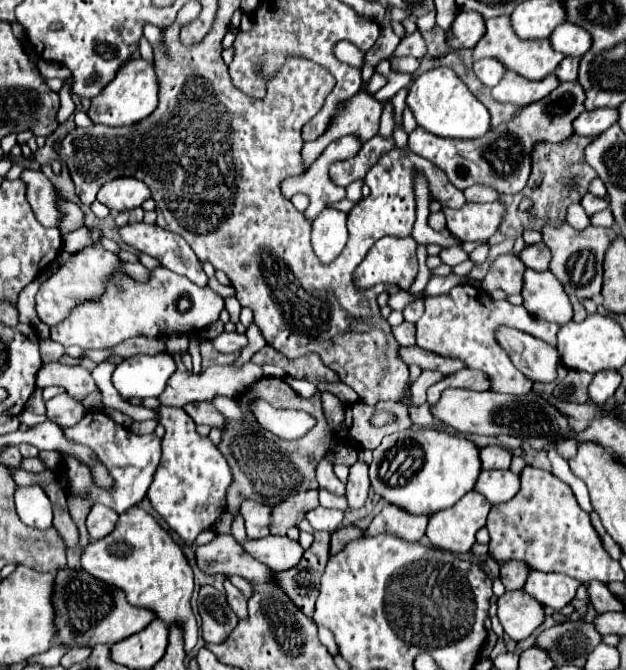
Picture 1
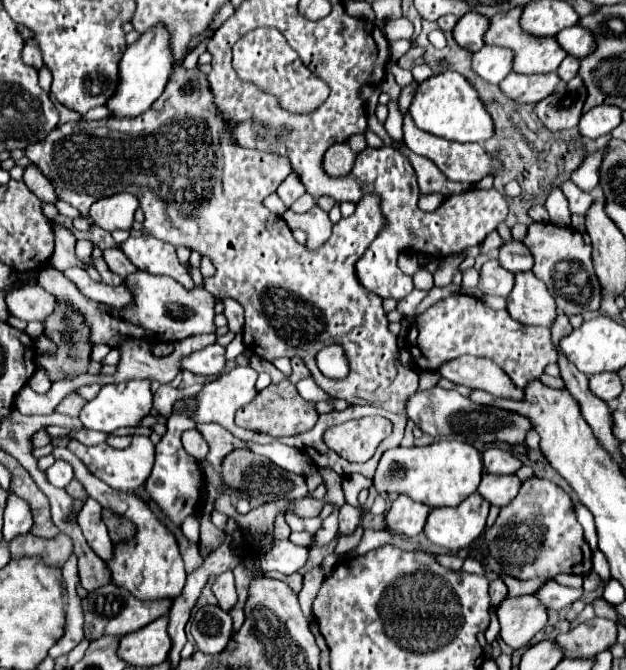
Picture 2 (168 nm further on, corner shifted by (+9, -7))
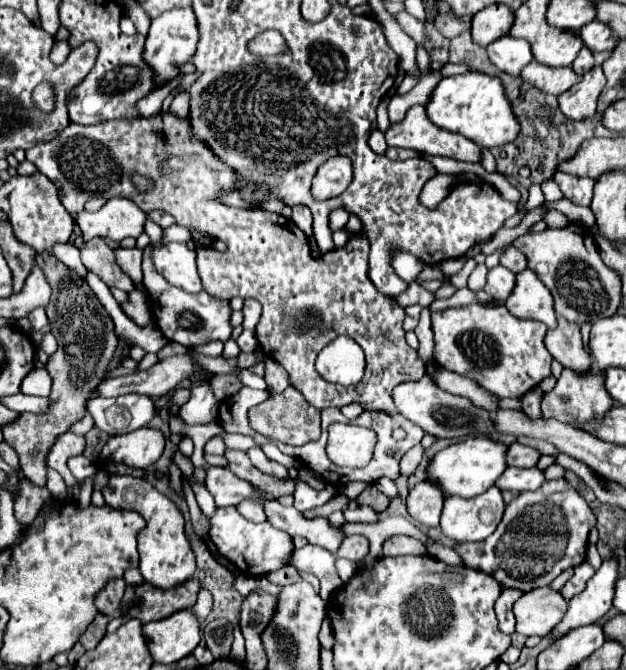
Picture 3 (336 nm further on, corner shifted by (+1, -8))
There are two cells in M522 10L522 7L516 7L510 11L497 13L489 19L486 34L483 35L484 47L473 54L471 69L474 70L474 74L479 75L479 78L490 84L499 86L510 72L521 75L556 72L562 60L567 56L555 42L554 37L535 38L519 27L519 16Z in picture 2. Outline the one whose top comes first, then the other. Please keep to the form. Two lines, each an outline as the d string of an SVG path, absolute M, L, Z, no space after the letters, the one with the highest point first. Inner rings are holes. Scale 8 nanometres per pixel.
M516 7L510 11L497 13L493 18L489 19L486 34L483 35L484 44L486 46L498 46L511 50L513 54L511 67L515 73L521 75L539 75L556 72L567 54L555 42L554 37L535 38L532 35L526 34L519 27L519 16L521 16L522 10L522 7Z
M486 46L480 51L474 52L471 69L479 78L490 84L499 86L500 82L513 72L511 61L513 54L511 50L498 46Z

